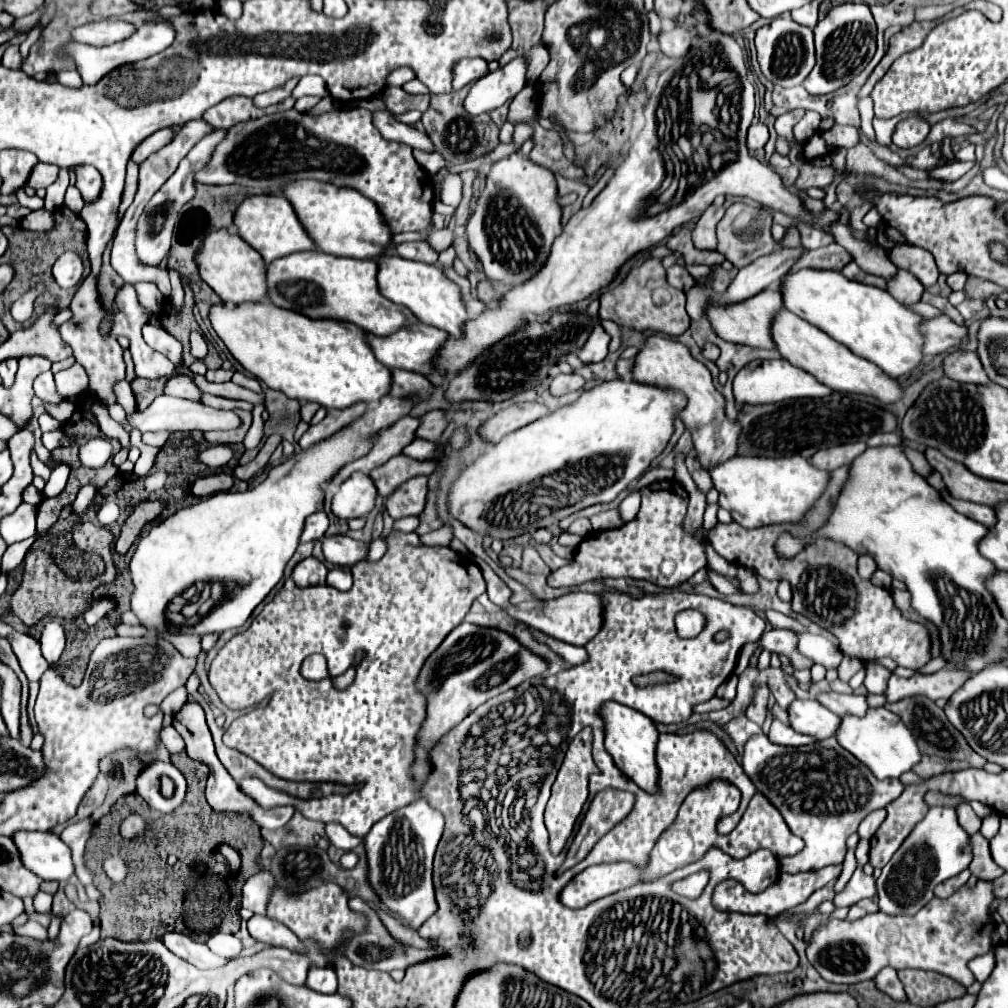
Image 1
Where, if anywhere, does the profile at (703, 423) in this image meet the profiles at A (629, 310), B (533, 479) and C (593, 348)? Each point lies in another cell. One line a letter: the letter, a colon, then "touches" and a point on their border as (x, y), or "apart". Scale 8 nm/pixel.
A: touches (664, 335)
B: touches (666, 390)
C: apart

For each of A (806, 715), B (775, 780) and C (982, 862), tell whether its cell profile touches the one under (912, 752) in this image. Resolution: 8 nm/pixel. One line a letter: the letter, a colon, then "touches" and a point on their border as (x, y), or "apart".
A: touches (838, 727)
B: touches (862, 762)
C: apart

